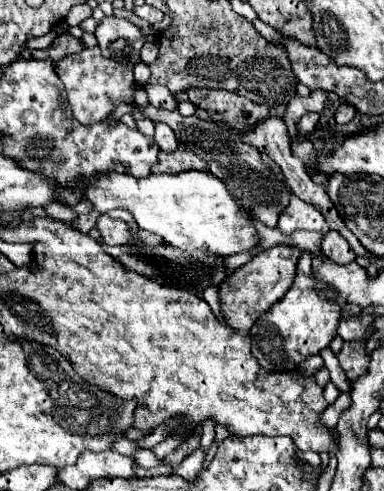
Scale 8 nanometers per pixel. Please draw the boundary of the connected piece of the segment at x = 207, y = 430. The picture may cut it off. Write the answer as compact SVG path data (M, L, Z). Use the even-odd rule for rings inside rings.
M205 418L201 424L201 446L209 450L209 446L215 440L215 420L213 418Z

